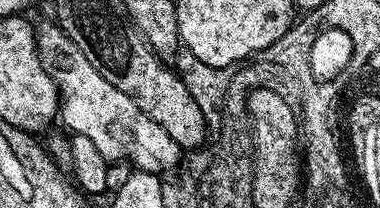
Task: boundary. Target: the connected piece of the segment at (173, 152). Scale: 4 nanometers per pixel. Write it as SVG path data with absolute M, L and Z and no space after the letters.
M50 19L37 22L36 40L42 66L58 91L60 121L70 128L71 134L85 135L107 163L122 163L129 159L135 170L146 175L162 175L165 169L173 170L179 164L180 146L170 138L168 131L164 131L160 123L148 119L148 115L144 115L124 91L116 91L116 87L112 87L112 83L108 83L88 59L84 59L84 51L72 43L61 25Z

